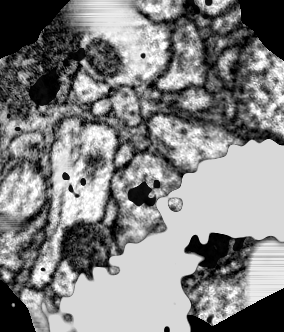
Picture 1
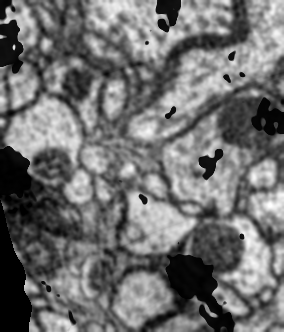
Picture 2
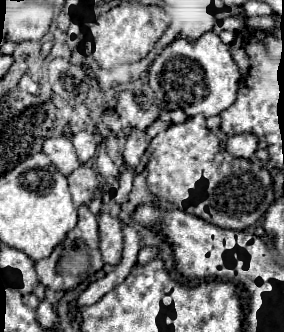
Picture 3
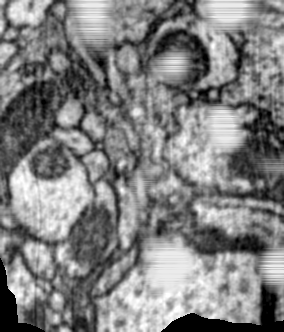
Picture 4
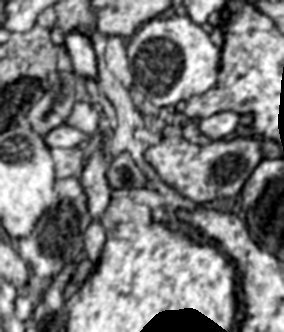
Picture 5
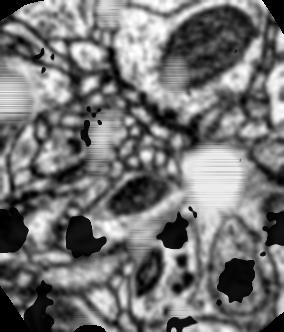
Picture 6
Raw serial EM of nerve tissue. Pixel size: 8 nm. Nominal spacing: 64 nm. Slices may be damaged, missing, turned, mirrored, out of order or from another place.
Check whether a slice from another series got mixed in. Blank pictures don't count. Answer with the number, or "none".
6

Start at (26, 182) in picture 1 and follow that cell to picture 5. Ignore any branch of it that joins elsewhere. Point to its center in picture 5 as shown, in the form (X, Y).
(118, 8)

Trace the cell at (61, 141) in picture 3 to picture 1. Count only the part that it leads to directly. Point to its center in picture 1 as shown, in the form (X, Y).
(87, 89)

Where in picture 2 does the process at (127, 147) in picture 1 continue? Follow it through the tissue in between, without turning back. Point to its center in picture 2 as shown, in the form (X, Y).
(154, 182)

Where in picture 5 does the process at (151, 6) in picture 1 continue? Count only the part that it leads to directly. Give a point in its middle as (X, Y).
(5, 262)

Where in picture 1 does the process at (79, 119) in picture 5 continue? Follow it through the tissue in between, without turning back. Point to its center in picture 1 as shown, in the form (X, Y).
(101, 107)

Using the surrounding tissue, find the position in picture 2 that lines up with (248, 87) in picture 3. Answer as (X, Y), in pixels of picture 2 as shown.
(274, 238)

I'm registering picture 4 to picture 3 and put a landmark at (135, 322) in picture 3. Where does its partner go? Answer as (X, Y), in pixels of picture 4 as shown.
(146, 304)

